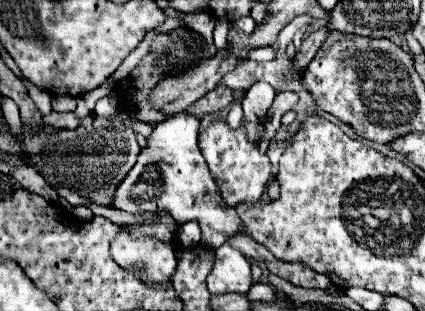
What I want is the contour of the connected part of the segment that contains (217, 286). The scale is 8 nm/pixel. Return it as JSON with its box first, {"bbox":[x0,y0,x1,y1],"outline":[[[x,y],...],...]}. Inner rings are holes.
{"bbox":[207,244,251,294],"outline":[[[223,244],[215,250],[215,264],[207,276],[207,286],[211,294],[241,292],[251,288],[251,266],[249,260],[237,252],[233,246]]]}

